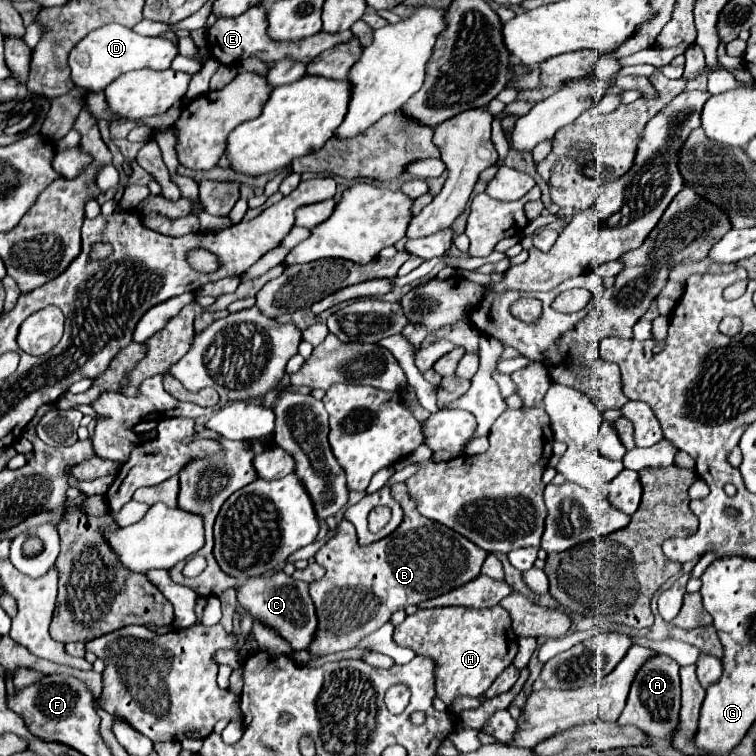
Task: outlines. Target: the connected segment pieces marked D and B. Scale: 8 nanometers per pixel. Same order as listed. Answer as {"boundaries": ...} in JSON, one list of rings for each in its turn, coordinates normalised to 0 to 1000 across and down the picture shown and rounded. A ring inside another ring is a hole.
{"boundaries":[[[[147,30],[112,46],[94,65],[91,70],[94,107],[102,115],[131,123],[160,97],[168,97],[176,91],[205,91],[205,94],[221,91],[234,70],[237,70],[234,60],[216,49],[189,49],[189,46],[181,46],[176,38],[168,38],[157,30]]],[[[536,639],[520,642],[520,657],[528,660],[536,687],[515,710],[478,724],[470,697],[454,687],[443,708],[417,731],[417,742],[430,750],[430,763],[409,774],[419,811],[419,835],[406,856],[411,866],[433,866],[470,856],[478,845],[499,835],[517,813],[541,800],[586,787],[634,761],[644,729],[618,710],[560,684]]]]}

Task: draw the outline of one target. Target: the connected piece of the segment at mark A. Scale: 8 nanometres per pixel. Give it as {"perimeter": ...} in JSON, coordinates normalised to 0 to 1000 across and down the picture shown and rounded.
{"perimeter":[[[864,869],[856,874],[843,890],[829,933],[816,951],[816,959],[840,959],[851,970],[861,975],[890,978],[898,962],[898,940],[901,940],[901,909],[898,909],[898,877],[888,869]]]}

